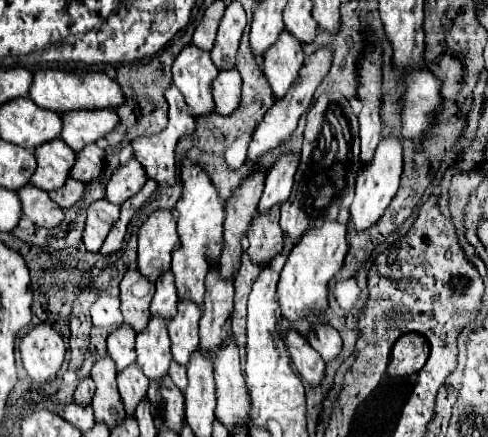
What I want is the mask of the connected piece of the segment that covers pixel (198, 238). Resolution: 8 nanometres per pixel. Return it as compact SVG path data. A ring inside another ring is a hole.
M183 159L181 163L181 179L183 179L183 195L177 203L177 233L181 239L179 251L173 255L173 275L177 285L179 299L195 301L199 307L203 307L203 295L205 295L205 277L209 269L217 265L217 259L223 251L223 221L225 221L225 209L219 201L219 195L209 181L207 173L193 161Z

